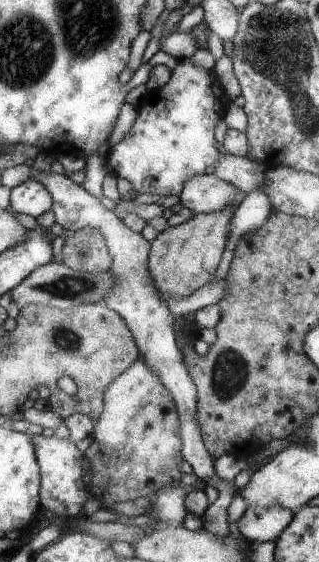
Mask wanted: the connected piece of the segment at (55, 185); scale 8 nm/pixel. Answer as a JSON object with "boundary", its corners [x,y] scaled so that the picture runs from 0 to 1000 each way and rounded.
{"boundary":[[[100,297],[94,299],[94,317],[113,319],[150,336],[163,352],[160,372],[169,381],[169,395],[185,399],[204,413],[235,413],[241,407],[279,404],[323,418],[332,443],[348,457],[339,480],[351,491],[351,507],[329,527],[307,534],[304,541],[367,553],[367,559],[389,566],[426,609],[436,637],[448,639],[455,648],[498,669],[511,687],[539,703],[552,730],[564,735],[574,819],[599,829],[602,840],[618,851],[665,863],[683,875],[674,891],[649,899],[643,911],[627,918],[633,938],[690,956],[718,952],[708,904],[724,897],[724,886],[730,886],[740,868],[724,861],[724,856],[683,852],[668,843],[668,819],[646,802],[624,756],[611,747],[614,690],[583,651],[567,642],[571,630],[549,609],[542,587],[549,564],[530,555],[517,536],[495,528],[464,486],[470,431],[455,427],[439,415],[392,406],[379,390],[367,388],[354,375],[329,370],[307,352],[298,352],[279,340],[232,326],[223,319],[185,308],[116,308]]]}

